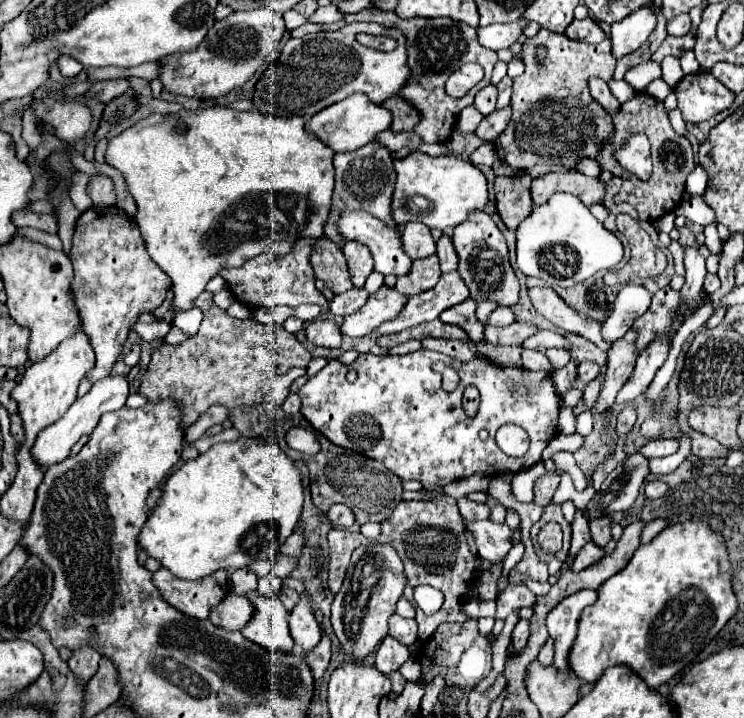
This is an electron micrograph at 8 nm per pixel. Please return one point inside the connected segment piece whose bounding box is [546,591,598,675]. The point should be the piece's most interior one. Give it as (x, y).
(562, 621)

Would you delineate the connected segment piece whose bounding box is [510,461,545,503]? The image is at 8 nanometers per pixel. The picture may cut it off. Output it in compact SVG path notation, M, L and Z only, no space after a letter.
M539 461L530 467L530 469L526 469L526 471L522 471L522 473L516 473L514 479L512 479L512 483L510 483L510 485L512 485L512 495L514 495L518 501L522 501L522 503L530 503L532 497L534 497L532 487L534 487L537 476L543 474L543 470L545 470L544 464L542 461Z

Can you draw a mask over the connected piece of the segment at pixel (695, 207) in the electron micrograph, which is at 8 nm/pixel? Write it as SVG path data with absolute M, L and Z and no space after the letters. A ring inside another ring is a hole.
M703 194L695 195L689 199L681 201L675 209L676 216L684 216L692 223L708 225L714 221L714 211L704 202Z

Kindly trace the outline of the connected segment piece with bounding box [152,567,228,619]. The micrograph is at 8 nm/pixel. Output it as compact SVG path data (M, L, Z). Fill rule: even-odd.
M160 567L152 575L152 583L174 609L196 619L206 619L210 607L218 605L228 591L228 573L216 571L214 575L206 575L206 579L184 581L170 575L166 567Z

